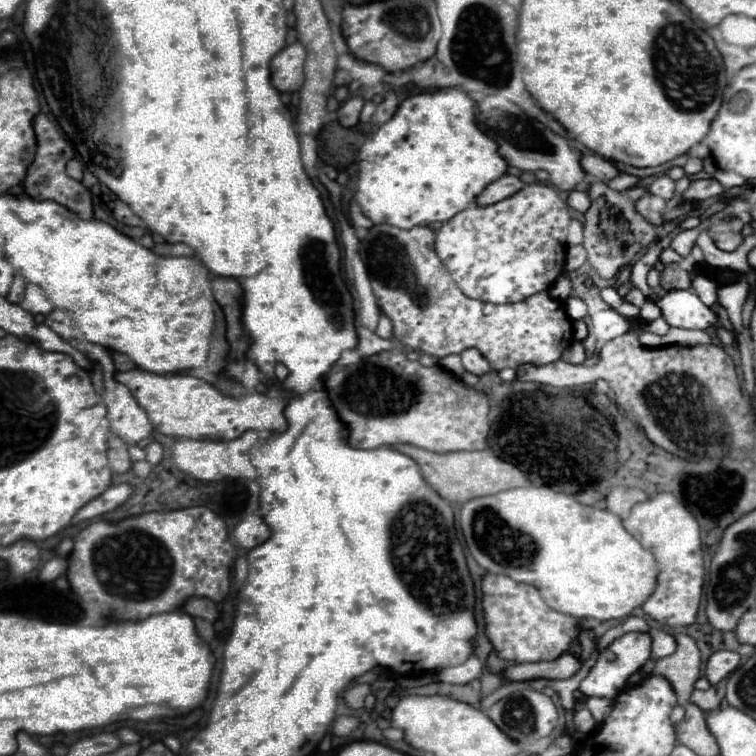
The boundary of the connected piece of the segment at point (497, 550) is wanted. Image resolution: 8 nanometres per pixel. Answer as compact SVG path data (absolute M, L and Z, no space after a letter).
M518 487L470 499L460 509L460 525L466 545L480 567L488 573L508 575L514 581L542 589L544 601L552 609L578 619L624 619L640 607L656 587L652 553L640 547L624 529L620 517L598 507L582 505L572 495L556 493L550 487Z

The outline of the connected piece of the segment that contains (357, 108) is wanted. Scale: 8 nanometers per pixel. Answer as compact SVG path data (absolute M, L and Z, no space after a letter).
M350 97L336 113L338 113L338 121L342 127L354 127L358 123L358 115L362 111L364 99L362 97Z

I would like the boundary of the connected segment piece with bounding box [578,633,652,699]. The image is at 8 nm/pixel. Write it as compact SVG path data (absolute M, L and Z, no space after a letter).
M626 633L620 639L616 639L614 643L610 643L600 653L600 657L598 657L596 665L590 669L590 673L582 679L582 683L578 687L582 697L608 697L608 699L618 697L618 693L622 693L622 689L626 687L628 677L634 675L648 661L650 645L652 645L650 633Z

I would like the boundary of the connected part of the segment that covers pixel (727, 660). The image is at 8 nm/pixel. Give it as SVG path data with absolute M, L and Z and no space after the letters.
M716 651L708 663L706 663L706 677L712 685L718 685L722 679L726 679L740 663L740 653L736 651Z

